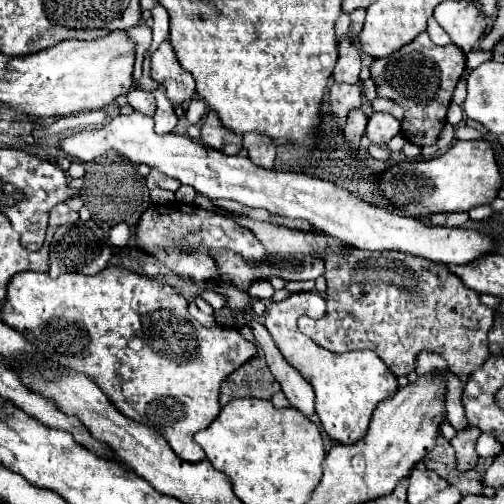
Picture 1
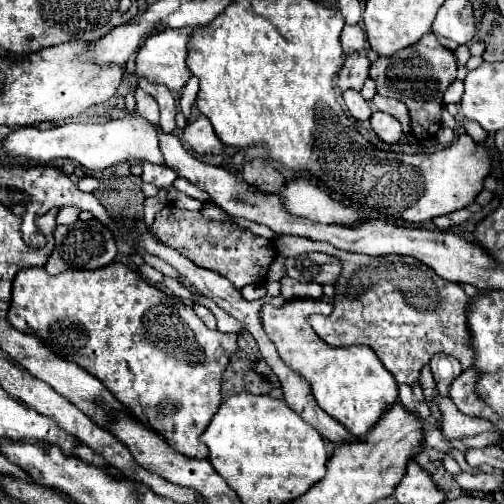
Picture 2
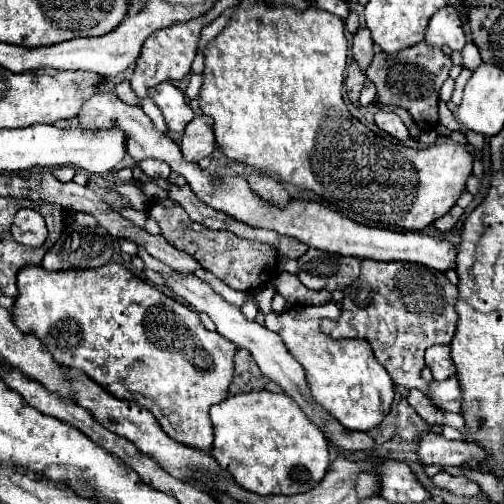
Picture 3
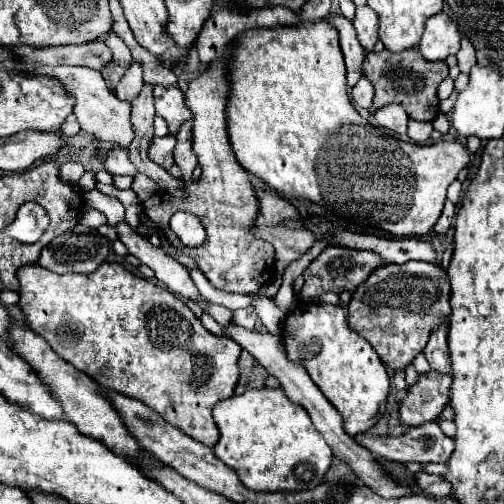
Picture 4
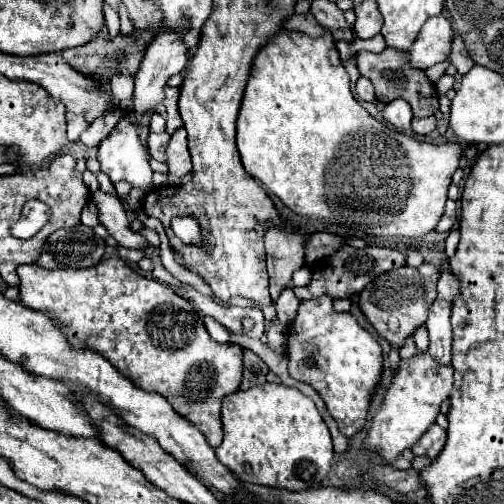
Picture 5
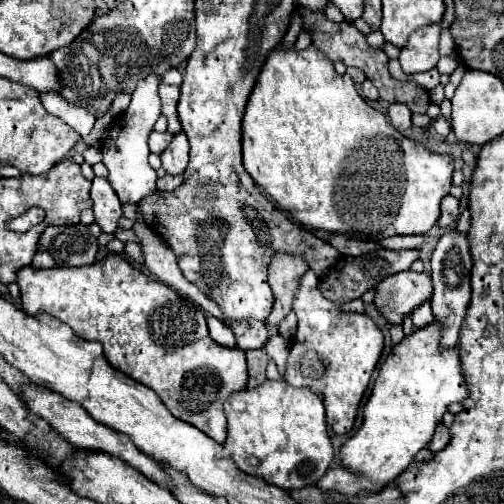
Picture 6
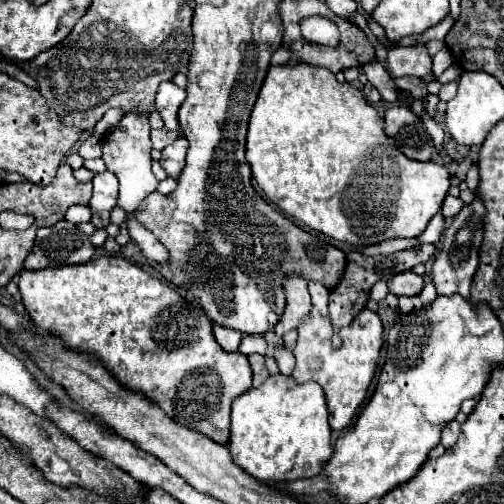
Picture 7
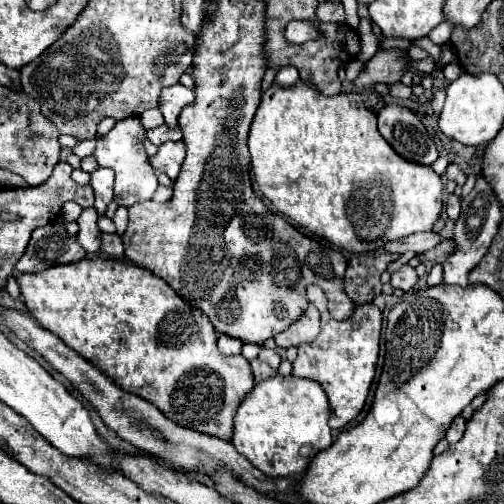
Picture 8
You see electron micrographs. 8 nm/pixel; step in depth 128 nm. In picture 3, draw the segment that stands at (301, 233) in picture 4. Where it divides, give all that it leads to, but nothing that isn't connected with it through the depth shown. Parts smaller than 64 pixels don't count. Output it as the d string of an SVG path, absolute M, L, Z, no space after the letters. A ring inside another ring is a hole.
M170 186L168 190L168 198L172 198L174 202L182 204L182 208L186 210L186 214L190 216L190 220L206 226L206 228L220 228L220 230L230 230L240 238L248 238L248 240L256 240L256 242L266 242L270 246L276 248L278 244L278 234L272 230L260 230L260 228L252 228L244 222L234 220L232 216L210 208L208 204L204 204L202 200L196 198L196 194L188 188L188 186Z

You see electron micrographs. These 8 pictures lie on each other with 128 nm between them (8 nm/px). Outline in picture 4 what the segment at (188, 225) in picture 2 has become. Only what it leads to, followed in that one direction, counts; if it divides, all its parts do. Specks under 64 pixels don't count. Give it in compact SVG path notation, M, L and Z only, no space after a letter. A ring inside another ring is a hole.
M226 50L224 58L212 64L206 72L200 72L188 86L186 104L194 114L194 152L198 156L198 164L202 166L202 178L198 182L186 183L188 200L176 200L166 192L158 190L144 202L146 216L156 222L160 228L166 228L168 240L174 246L180 246L188 256L194 258L202 274L210 280L210 284L218 290L238 292L238 294L254 294L264 284L270 282L274 270L274 248L264 244L252 236L248 230L255 224L259 206L254 188L248 182L248 172L236 162L234 152L226 134L226 98L228 98L228 80L226 80L226 60L230 50ZM176 212L192 212L206 230L206 242L198 248L186 248L178 236L168 228L168 220Z

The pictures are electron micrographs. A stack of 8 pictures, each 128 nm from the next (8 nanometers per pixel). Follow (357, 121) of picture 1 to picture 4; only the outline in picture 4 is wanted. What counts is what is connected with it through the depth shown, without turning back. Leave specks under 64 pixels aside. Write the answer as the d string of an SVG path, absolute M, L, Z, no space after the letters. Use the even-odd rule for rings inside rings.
M330 16L328 18L334 28L340 32L340 46L344 52L344 60L346 60L346 68L348 68L348 86L356 86L356 82L362 78L362 62L364 62L364 48L360 46L360 42L356 40L356 32L354 26L348 18L344 16Z

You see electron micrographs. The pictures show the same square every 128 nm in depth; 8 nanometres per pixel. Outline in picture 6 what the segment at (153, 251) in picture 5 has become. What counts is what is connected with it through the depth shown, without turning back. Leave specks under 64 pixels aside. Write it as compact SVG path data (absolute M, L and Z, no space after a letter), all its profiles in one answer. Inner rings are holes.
M94 178L92 180L92 202L94 202L94 216L96 224L108 232L114 234L118 230L118 220L122 218L122 204L110 186L106 178Z

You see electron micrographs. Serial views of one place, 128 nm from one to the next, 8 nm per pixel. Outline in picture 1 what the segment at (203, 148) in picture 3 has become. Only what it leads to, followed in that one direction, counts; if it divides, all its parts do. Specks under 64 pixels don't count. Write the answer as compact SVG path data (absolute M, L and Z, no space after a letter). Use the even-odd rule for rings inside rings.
M210 110L204 116L200 132L202 132L202 136L200 136L202 142L210 148L216 148L224 154L240 154L240 150L242 150L242 136L224 128L214 110Z

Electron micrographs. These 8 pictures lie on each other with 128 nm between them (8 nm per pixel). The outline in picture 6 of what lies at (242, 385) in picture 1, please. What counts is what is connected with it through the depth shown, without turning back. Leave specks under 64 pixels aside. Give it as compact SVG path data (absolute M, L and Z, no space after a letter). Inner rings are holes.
M248 350L246 360L248 360L248 388L256 388L266 380L266 364L270 358L264 350Z

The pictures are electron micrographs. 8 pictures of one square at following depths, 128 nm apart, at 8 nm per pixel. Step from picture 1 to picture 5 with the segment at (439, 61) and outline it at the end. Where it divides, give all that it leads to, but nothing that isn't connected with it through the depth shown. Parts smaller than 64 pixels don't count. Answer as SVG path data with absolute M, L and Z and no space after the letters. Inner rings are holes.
M386 48L382 54L358 52L356 54L356 60L358 60L360 74L366 76L374 84L378 102L388 104L390 100L404 98L412 106L412 112L414 112L416 118L432 116L438 110L438 94L436 94L434 84L430 82L430 78L426 76L424 70L414 68L414 66L408 64L408 52L396 50L396 48Z

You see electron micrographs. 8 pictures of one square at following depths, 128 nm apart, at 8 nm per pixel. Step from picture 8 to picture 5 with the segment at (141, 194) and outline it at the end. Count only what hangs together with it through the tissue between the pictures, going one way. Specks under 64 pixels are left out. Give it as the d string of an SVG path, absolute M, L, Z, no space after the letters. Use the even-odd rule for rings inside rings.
M162 30L154 40L152 44L146 48L146 54L144 54L144 60L140 64L140 70L138 74L134 76L136 80L136 88L134 88L134 112L138 114L146 114L148 110L152 110L160 100L164 100L164 86L166 86L166 80L174 74L180 74L182 70L186 70L188 66L188 58L190 58L190 50L188 46L184 44L182 36L178 32L172 32L172 30ZM120 118L116 128L100 142L98 162L112 182L126 180L138 190L152 188L152 168L138 140L138 128Z

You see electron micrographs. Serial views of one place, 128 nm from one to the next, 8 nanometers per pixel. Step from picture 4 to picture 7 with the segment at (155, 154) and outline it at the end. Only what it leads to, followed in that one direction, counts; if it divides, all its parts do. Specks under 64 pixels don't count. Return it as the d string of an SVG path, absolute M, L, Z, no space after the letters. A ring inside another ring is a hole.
M166 128L162 130L152 130L152 144L156 150L164 150L168 144L172 144L176 138L180 136L180 132L168 132Z

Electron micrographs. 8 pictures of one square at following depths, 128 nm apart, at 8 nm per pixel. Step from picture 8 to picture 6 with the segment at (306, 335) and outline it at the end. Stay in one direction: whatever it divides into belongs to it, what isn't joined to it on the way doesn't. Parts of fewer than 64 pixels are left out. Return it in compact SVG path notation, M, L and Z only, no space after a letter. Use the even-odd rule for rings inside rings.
M276 252L268 266L268 284L274 292L274 306L268 324L278 324L290 310L294 292L298 288L298 278L308 270L308 264L300 256L292 256L286 252Z

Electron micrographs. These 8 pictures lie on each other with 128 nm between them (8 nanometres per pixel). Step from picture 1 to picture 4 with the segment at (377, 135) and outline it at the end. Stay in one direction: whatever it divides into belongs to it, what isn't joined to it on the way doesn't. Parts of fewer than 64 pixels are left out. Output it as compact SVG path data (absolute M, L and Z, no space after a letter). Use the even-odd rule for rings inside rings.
M384 106L380 110L374 112L374 118L376 122L382 126L382 128L388 128L396 134L406 134L406 124L408 124L408 114L404 112L404 108L400 106Z

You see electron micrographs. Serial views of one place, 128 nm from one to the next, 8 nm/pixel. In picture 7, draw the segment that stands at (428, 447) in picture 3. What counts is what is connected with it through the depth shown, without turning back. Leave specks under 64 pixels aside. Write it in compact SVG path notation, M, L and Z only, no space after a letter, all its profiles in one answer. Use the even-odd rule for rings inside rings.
M452 420L452 422L448 422L446 426L444 426L444 430L442 430L442 440L440 440L440 444L444 446L444 448L450 448L452 444L456 444L456 440L458 440L458 434L460 432L460 424L456 422L456 420Z

